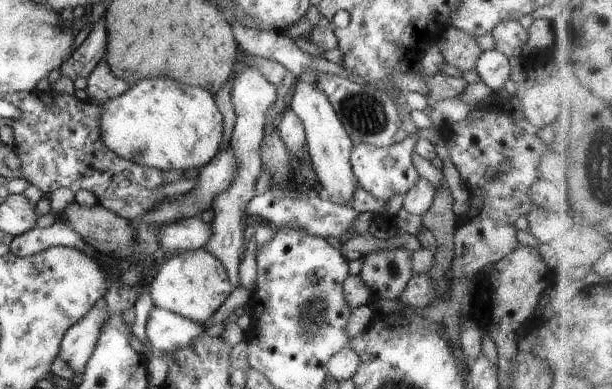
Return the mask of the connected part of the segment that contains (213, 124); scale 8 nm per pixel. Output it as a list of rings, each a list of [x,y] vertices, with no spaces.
[[[165,78],[138,79],[135,85],[111,98],[95,102],[101,110],[99,116],[99,132],[103,144],[117,156],[131,160],[131,163],[163,170],[179,170],[184,174],[195,174],[206,166],[219,153],[223,140],[223,116],[215,103],[215,95],[199,86],[189,86]]]

